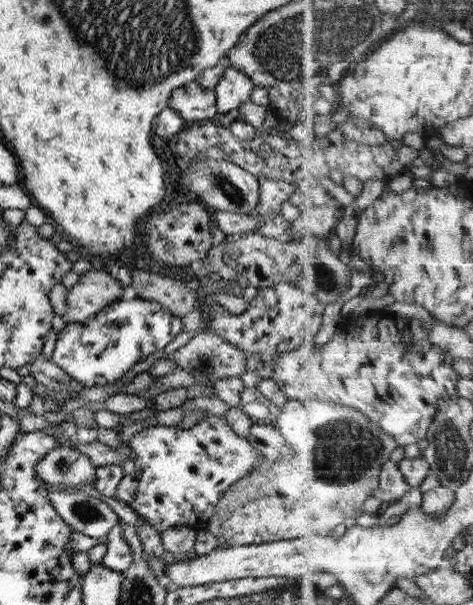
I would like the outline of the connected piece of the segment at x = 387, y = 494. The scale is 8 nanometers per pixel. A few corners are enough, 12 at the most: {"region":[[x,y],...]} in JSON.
{"region":[[385,463],[372,496],[391,504],[411,485],[398,463]]}

